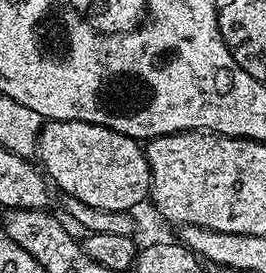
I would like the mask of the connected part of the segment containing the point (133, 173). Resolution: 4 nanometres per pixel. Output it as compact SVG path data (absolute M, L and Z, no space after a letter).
M82 119L45 122L40 129L38 159L47 178L55 186L57 183L65 196L94 209L131 212L132 207L149 198L152 189L145 148L128 135Z

